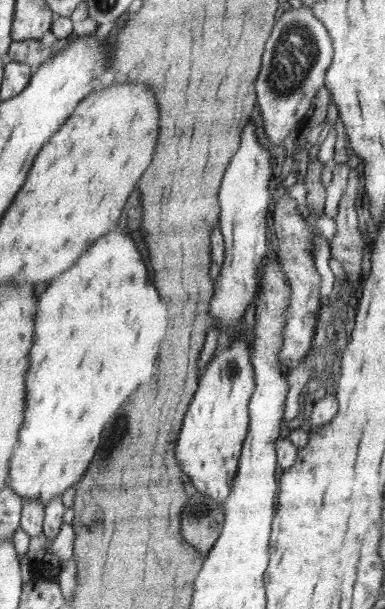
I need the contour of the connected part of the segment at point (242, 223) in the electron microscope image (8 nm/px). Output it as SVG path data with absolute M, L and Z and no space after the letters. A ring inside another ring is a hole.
M249 119L240 130L239 148L231 157L220 184L219 201L221 212L218 228L224 238L225 262L221 274L214 280L214 295L208 310L212 326L221 326L219 347L227 346L229 334L237 326L250 304L257 300L260 286L260 270L267 259L268 242L271 235L269 180L273 174L271 150L265 148L255 133L257 126Z

